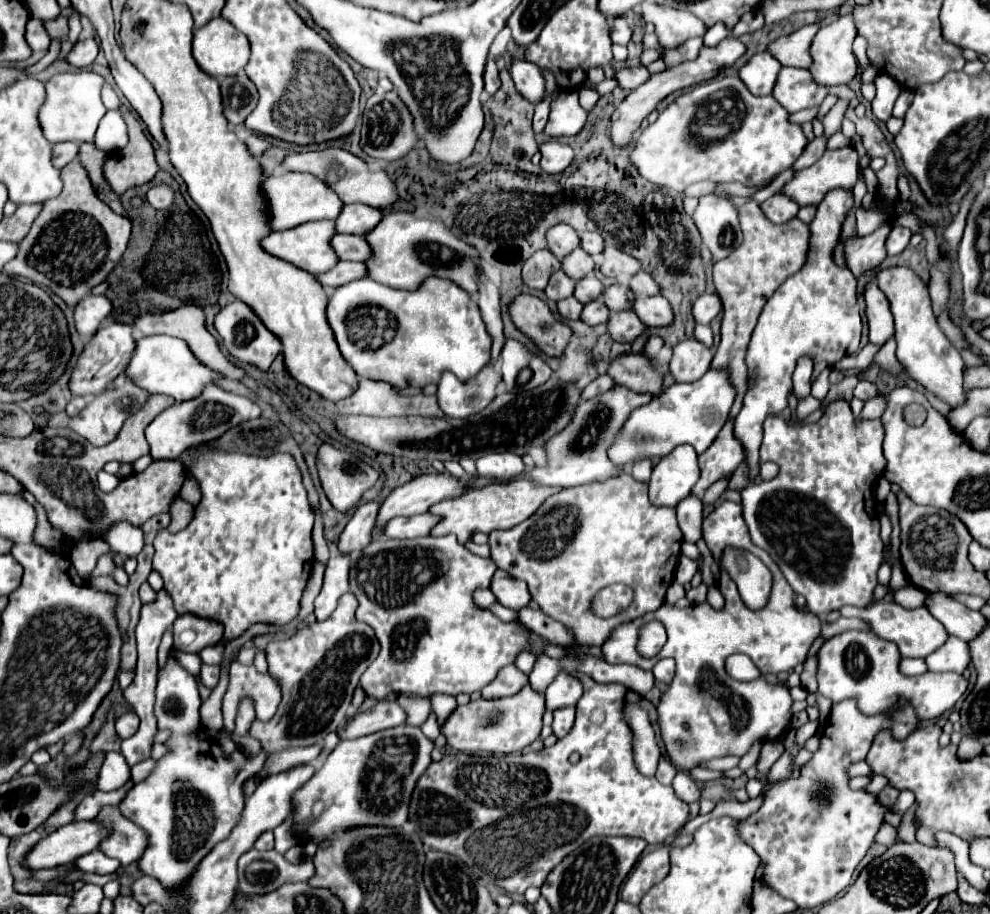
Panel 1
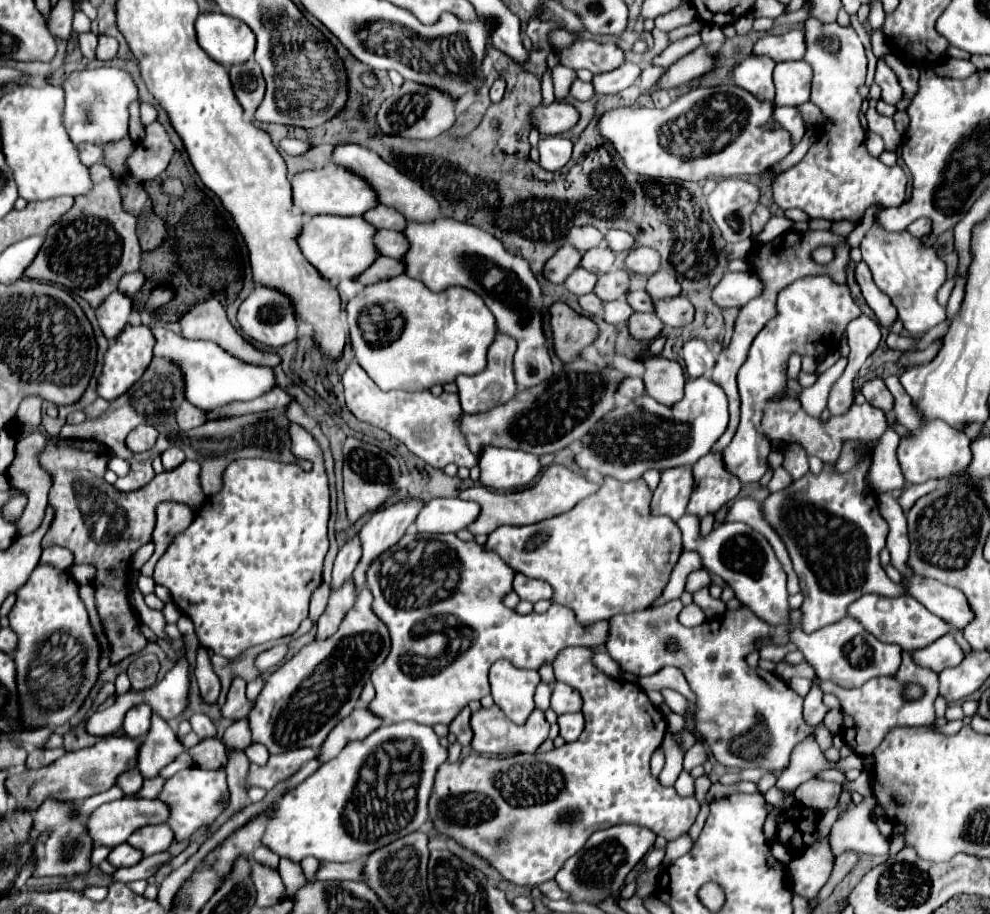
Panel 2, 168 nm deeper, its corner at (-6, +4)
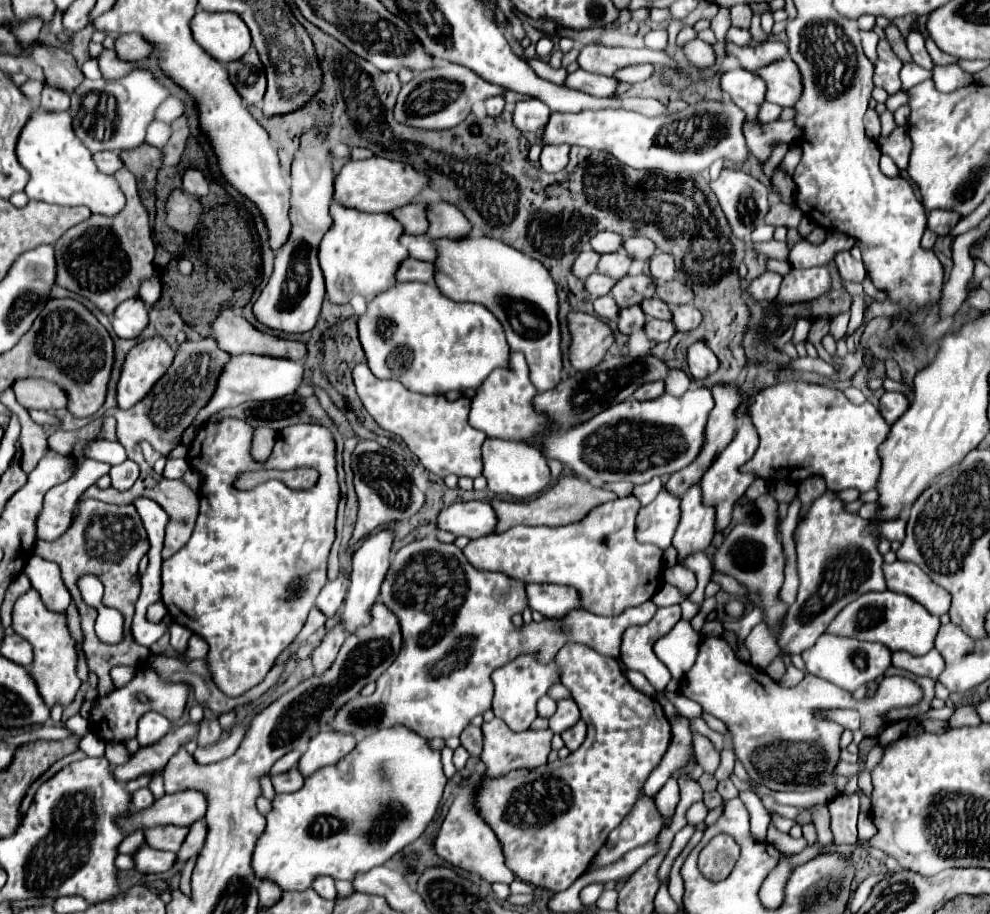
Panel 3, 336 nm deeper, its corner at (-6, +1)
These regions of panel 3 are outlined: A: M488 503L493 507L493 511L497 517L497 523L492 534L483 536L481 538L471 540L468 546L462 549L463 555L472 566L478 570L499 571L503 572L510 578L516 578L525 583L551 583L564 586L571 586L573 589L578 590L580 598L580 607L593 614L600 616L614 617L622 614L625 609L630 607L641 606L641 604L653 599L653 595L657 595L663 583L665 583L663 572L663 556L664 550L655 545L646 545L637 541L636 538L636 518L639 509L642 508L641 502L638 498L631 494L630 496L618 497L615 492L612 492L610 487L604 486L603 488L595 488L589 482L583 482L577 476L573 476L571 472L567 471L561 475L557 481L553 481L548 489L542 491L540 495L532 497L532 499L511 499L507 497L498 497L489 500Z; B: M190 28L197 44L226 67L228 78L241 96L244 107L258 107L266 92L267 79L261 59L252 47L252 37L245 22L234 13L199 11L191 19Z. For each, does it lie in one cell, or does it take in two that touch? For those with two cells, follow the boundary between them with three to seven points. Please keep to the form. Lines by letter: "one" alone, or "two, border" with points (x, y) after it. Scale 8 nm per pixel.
A: two, border (617, 497), (596, 505), (577, 521), (555, 526), (517, 524), (511, 528), (493, 533)
B: two, border (251, 46), (241, 57), (234, 61), (229, 61), (225, 66)

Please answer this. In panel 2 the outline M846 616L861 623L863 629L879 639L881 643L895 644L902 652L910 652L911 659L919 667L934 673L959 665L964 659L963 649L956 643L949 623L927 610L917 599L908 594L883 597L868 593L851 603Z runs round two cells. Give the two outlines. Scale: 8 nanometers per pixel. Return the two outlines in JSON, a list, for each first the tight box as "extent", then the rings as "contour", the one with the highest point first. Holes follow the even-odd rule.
[{"extent":[846,593,953,652],"contour":[[[875,593],[862,595],[849,605],[846,616],[861,623],[863,629],[879,639],[881,643],[895,644],[901,647],[902,652],[924,649],[953,630],[949,623],[931,613],[908,594],[895,597],[883,597]]]},{"extent":[910,633,964,674],"contour":[[[950,633],[943,635],[924,649],[910,652],[910,656],[917,666],[939,674],[947,668],[959,665],[964,659],[964,652]]]}]

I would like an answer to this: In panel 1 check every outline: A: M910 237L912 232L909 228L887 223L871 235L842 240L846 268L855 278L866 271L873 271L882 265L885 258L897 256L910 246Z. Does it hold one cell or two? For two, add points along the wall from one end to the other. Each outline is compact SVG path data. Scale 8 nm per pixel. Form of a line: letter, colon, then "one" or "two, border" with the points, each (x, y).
A: two, border (893, 225), (884, 241), (887, 256)

